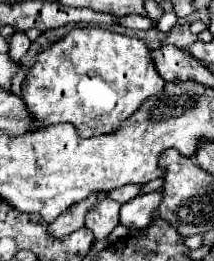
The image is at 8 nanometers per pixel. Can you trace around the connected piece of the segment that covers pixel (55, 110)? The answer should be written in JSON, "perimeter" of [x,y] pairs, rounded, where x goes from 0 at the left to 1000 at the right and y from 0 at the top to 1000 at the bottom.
{"perimeter":[[[388,103],[341,111],[313,142],[248,165],[201,203],[182,203],[164,249],[126,287],[126,333],[107,333],[107,387],[126,418],[145,418],[154,456],[173,471],[192,479],[341,471],[379,510],[379,525],[435,525],[547,502],[565,471],[593,448],[612,448],[687,372],[752,356],[762,333],[771,310],[734,280],[706,188],[687,180],[678,157],[519,126],[472,103]]]}

